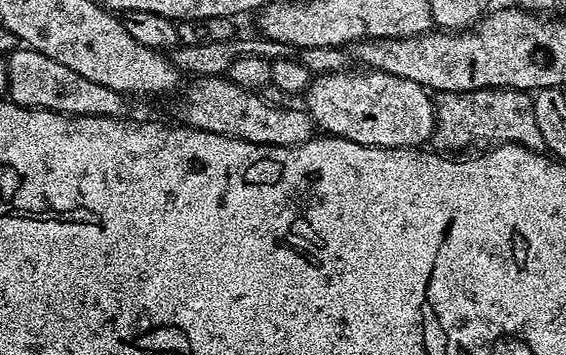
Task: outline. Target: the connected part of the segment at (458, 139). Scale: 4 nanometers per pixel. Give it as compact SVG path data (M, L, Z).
M486 87L481 90L471 90L471 91L445 91L438 92L434 98L435 105L435 116L436 116L436 129L432 135L431 143L432 146L443 153L453 153L455 149L463 149L477 141L483 141L487 144L485 145L498 145L501 143L513 143L519 144L522 147L529 148L530 151L542 151L546 150L544 145L544 138L541 135L541 131L537 126L537 119L533 114L532 107L532 96L526 91L514 90L512 87Z

